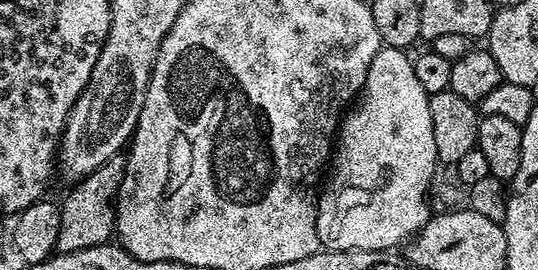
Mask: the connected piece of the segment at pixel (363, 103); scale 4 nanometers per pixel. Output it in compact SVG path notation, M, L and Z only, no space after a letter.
M381 45L374 60L370 60L364 89L360 91L355 105L343 115L334 139L334 153L330 158L332 175L329 178L327 175L316 203L316 227L321 247L325 250L390 251L403 247L428 223L428 189L437 165L434 124L430 124L426 88L422 88L414 73L412 58L403 49Z

